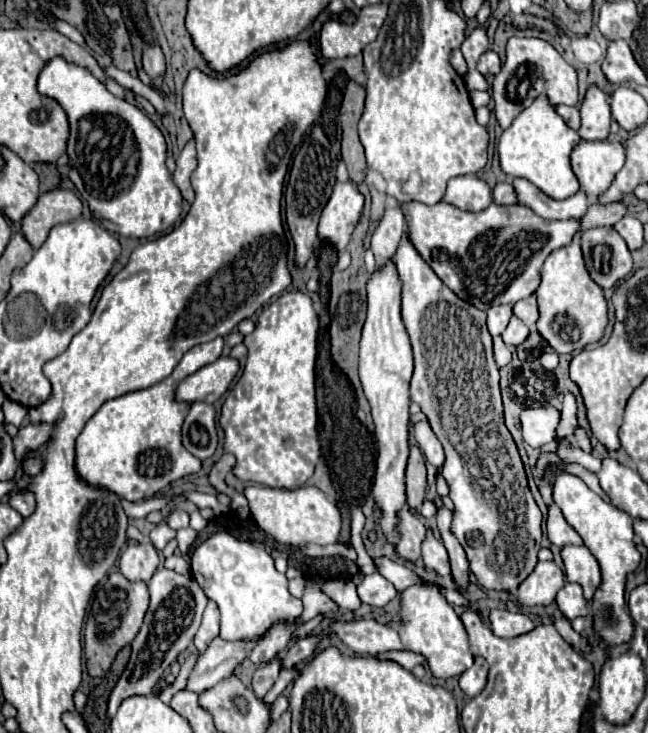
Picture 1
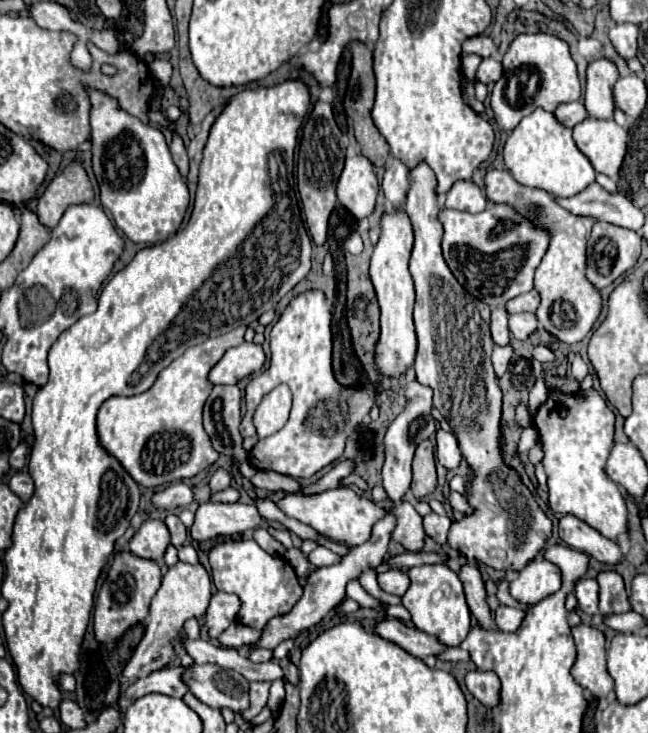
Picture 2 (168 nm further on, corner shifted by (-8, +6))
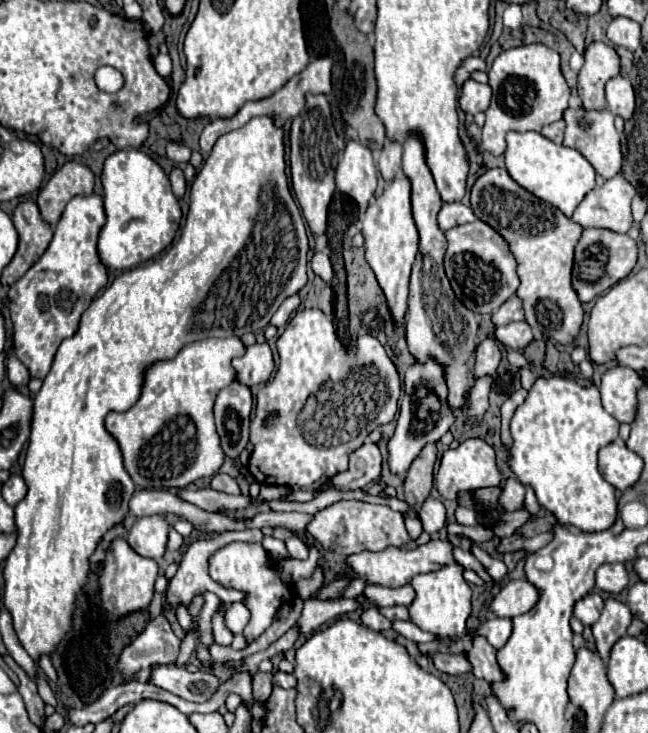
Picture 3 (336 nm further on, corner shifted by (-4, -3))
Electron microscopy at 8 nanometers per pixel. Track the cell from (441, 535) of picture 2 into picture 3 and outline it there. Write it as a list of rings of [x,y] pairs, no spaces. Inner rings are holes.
[[[429,498],[421,508],[419,508],[419,518],[423,524],[423,530],[427,534],[437,534],[445,526],[445,508],[439,500]]]

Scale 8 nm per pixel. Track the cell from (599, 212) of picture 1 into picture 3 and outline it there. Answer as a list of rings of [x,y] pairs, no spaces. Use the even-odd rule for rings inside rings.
[[[505,168],[487,170],[477,178],[471,188],[471,208],[479,220],[491,224],[509,242],[519,262],[517,274],[521,286],[517,296],[523,300],[527,324],[557,344],[575,344],[583,324],[583,306],[571,284],[571,270],[581,226],[571,224],[561,210],[515,184]]]

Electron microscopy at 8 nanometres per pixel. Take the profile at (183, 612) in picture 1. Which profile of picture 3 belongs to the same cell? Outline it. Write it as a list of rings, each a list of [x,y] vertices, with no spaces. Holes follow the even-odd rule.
[[[237,530],[237,532],[223,532],[223,534],[217,534],[215,540],[197,540],[193,542],[187,552],[183,554],[183,560],[179,562],[179,570],[177,574],[169,580],[169,586],[167,586],[167,594],[165,594],[165,604],[167,606],[177,606],[177,604],[183,604],[185,608],[191,606],[193,598],[197,594],[204,594],[207,592],[215,593],[221,601],[224,602],[243,602],[245,599],[245,594],[237,590],[229,590],[223,588],[219,584],[215,584],[215,580],[211,580],[209,576],[209,558],[215,554],[215,550],[231,544],[231,542],[249,542],[249,544],[261,544],[263,542],[263,534],[261,530]]]

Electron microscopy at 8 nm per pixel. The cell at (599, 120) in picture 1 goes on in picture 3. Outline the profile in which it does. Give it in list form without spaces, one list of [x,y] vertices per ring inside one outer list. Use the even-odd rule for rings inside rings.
[[[603,42],[589,44],[585,48],[585,64],[579,72],[577,86],[585,110],[605,110],[605,84],[613,76],[619,76],[619,56],[615,48]]]

